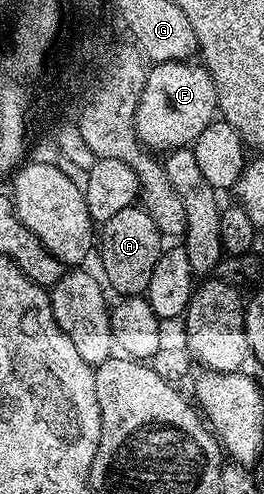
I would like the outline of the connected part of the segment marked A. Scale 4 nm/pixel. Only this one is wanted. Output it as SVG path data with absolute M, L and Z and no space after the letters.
M139 204L129 205L121 209L121 212L114 213L107 222L102 223L97 234L97 258L99 254L99 262L103 265L102 277L106 285L110 289L112 286L119 296L139 296L146 291L149 276L153 276L153 268L157 268L157 260L163 254L164 249L165 239L159 233L157 224L153 224L153 216L149 216L149 212Z

